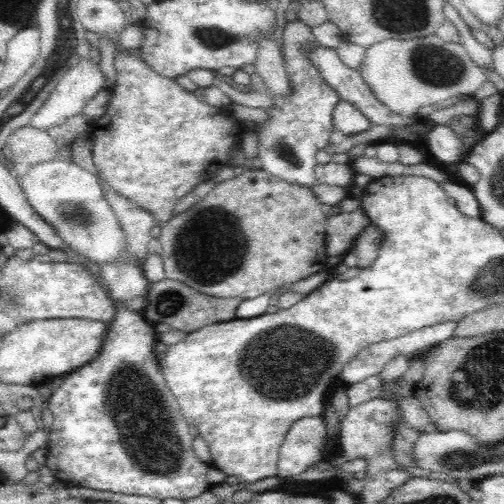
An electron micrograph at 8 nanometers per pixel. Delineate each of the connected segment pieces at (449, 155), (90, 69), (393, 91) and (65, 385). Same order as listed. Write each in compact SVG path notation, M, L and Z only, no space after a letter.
M434 125L432 130L424 136L424 148L428 155L441 163L459 163L469 152L464 147L464 141L454 135L451 128L446 125Z
M90 57L83 58L76 67L70 68L67 74L58 82L55 92L48 98L48 101L38 110L37 114L32 116L30 126L36 127L37 130L46 130L50 126L58 126L66 123L75 115L82 114L84 106L90 100L105 89L105 79L98 62L90 59Z
M436 34L372 44L366 49L359 73L382 105L392 113L415 119L419 119L421 107L460 95L473 96L488 80L460 43L442 40Z
M126 301L115 302L115 313L111 316L109 323L109 329L106 332L102 348L100 348L96 358L68 373L68 376L64 378L64 382L56 390L53 390L50 396L49 407L53 416L53 423L50 426L50 449L47 452L45 465L54 472L56 479L62 481L68 487L86 487L94 490L149 496L150 498L159 498L160 500L177 498L184 501L194 498L204 491L208 491L212 486L207 481L207 472L210 465L200 461L192 450L193 436L190 435L190 424L180 414L180 408L178 408L178 402L174 398L174 393L169 389L166 379L160 372L159 362L155 358L154 351L154 345L157 342L157 333L154 331L154 325L144 319L142 310L130 310Z

